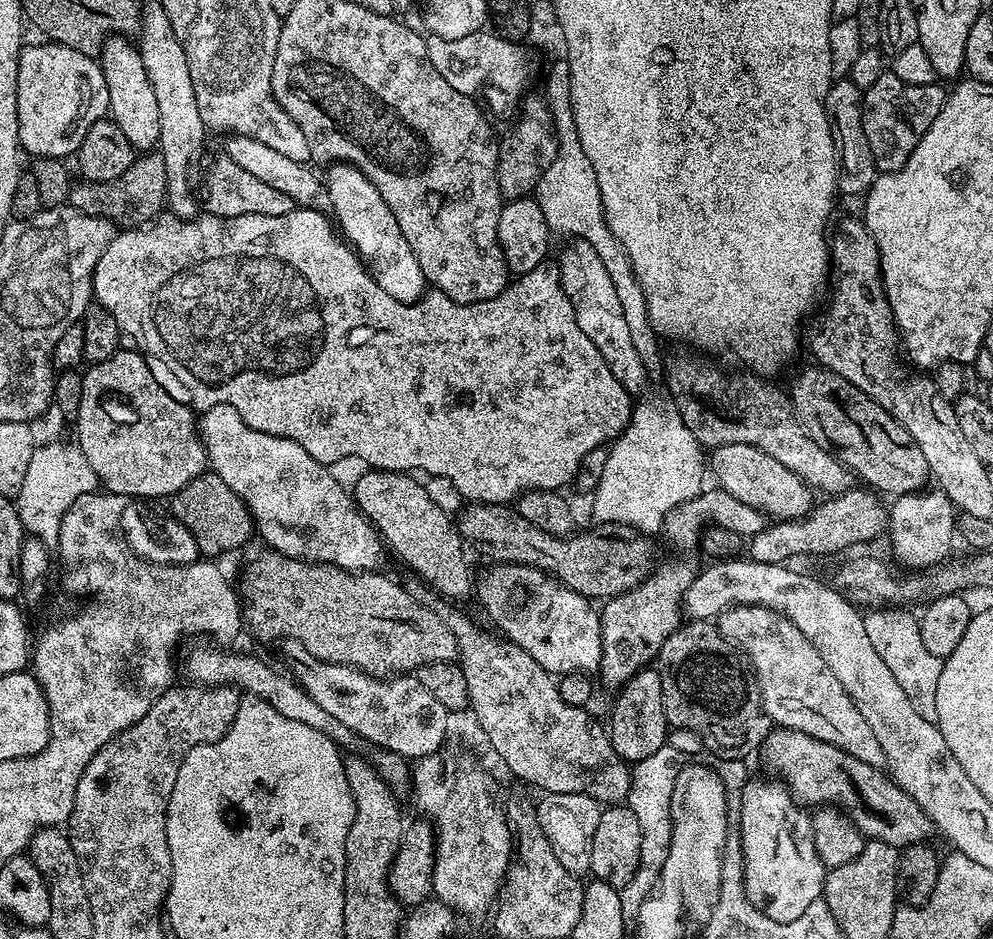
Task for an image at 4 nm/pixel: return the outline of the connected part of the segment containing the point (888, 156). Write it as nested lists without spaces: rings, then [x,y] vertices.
[[[885,70],[878,78],[878,82],[874,82],[874,86],[863,89],[862,130],[866,134],[870,154],[874,154],[877,173],[897,172],[902,166],[906,166],[910,154],[914,154],[918,142],[922,142],[926,130],[930,130],[934,118],[938,118],[938,114],[942,110],[946,92],[945,89],[942,90],[940,87],[939,83],[927,84],[926,86],[910,86],[910,82],[902,82],[902,78],[895,76],[891,70]]]

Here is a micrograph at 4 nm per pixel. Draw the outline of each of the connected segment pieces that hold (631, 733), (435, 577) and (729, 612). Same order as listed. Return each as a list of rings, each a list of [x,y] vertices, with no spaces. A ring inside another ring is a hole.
[[[652,666],[641,668],[618,689],[615,696],[616,701],[612,704],[612,732],[610,731],[612,749],[625,762],[637,762],[649,758],[650,754],[654,754],[655,751],[666,744],[669,739],[667,738],[668,732],[670,733],[670,725],[662,702],[662,682],[660,681],[659,671]]]
[[[364,470],[356,480],[354,499],[357,508],[368,518],[372,526],[379,532],[383,541],[392,546],[393,550],[417,572],[424,580],[429,580],[437,588],[439,595],[460,600],[472,592],[472,576],[468,573],[468,564],[464,561],[464,548],[462,537],[457,525],[436,505],[436,500],[411,475],[403,472],[388,472],[385,470]]]
[[[746,604],[737,608],[727,608],[718,617],[718,627],[724,639],[739,650],[746,657],[747,663],[752,663],[751,671],[754,673],[754,684],[760,693],[760,702],[764,705],[764,714],[773,725],[781,728],[793,728],[802,734],[808,734],[818,738],[827,744],[833,744],[836,748],[841,748],[847,756],[858,762],[866,762],[874,768],[883,769],[885,767],[882,746],[878,746],[878,738],[874,738],[874,730],[866,726],[866,718],[854,706],[850,694],[842,690],[842,682],[834,678],[834,670],[822,662],[822,654],[814,650],[814,646],[782,614],[778,614],[769,608],[763,608],[757,604]]]

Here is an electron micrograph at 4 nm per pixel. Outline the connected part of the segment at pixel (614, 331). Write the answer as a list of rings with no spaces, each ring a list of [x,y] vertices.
[[[568,242],[560,252],[558,267],[562,290],[566,290],[566,298],[570,298],[570,306],[574,310],[574,318],[578,322],[578,330],[594,342],[598,354],[610,366],[610,374],[618,378],[618,382],[629,394],[637,394],[647,386],[650,373],[642,366],[642,358],[638,358],[638,350],[634,350],[634,342],[630,338],[630,330],[626,327],[626,318],[622,318],[622,306],[618,306],[618,294],[614,294],[614,282],[606,274],[606,266],[589,244]]]

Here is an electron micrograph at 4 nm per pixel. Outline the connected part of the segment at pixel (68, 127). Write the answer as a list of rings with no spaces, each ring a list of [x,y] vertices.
[[[43,42],[21,47],[18,60],[18,134],[20,147],[29,157],[54,156],[68,158],[80,149],[82,138],[94,126],[94,122],[109,115],[110,94],[106,78],[99,63],[93,57],[82,54],[65,44]]]

